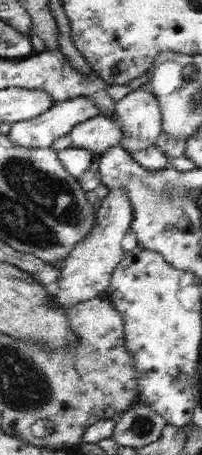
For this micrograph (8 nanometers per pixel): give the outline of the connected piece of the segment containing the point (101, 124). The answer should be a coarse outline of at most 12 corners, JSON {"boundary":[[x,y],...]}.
{"boundary":[[102,112],[75,126],[71,146],[99,157],[119,145],[114,115]]}

